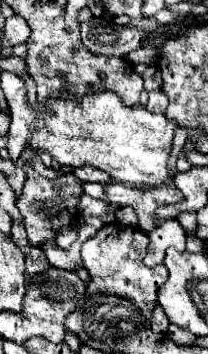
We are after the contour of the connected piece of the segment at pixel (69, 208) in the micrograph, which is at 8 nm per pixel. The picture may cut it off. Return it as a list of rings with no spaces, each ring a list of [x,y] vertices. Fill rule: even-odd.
[[[30,142],[24,146],[22,150],[22,160],[24,160],[24,172],[28,174],[24,188],[18,196],[18,210],[24,218],[26,224],[26,232],[28,232],[28,242],[36,248],[40,248],[44,242],[48,240],[56,240],[56,234],[64,228],[70,226],[76,218],[76,208],[80,204],[80,196],[84,194],[82,190],[82,182],[74,176],[74,174],[60,174],[58,178],[44,178],[42,174],[38,174],[30,160],[36,154],[36,150],[30,146]]]

